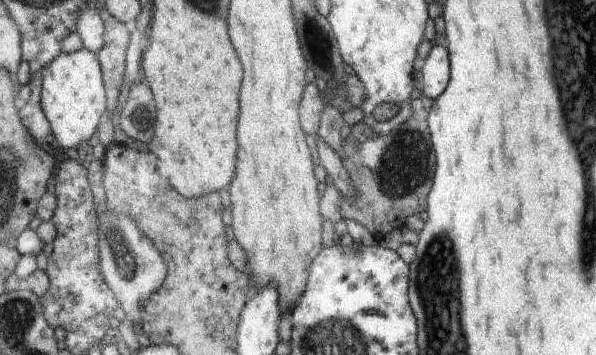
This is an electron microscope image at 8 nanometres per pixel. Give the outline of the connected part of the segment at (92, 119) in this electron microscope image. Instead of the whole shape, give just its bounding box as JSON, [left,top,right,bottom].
[42,48,105,149]

